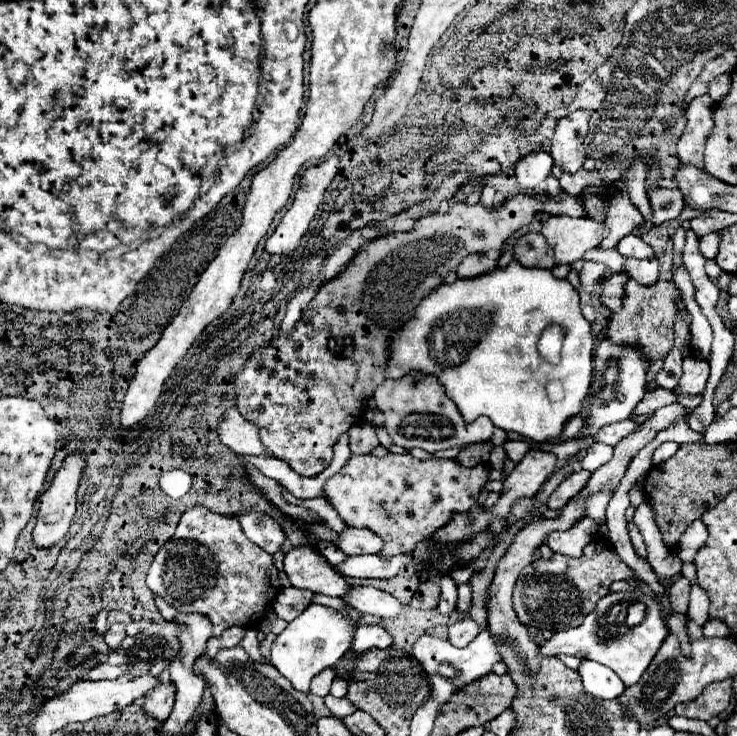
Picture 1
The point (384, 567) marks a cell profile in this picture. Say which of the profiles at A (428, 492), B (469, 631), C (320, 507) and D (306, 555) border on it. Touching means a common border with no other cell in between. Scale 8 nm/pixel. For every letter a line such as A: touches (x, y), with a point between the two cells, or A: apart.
A: touches (394, 555)
B: apart
C: apart
D: touches (339, 572)

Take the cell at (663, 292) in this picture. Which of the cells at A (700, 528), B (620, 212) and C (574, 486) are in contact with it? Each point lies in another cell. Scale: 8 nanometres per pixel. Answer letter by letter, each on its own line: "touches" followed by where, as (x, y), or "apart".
A: apart
B: apart
C: apart

